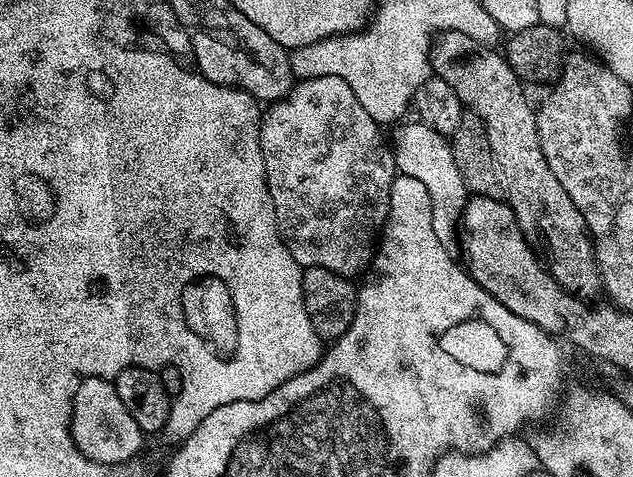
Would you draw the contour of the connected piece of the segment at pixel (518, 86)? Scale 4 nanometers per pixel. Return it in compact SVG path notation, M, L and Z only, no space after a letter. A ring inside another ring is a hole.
M444 31L433 39L433 46L430 49L430 67L437 77L444 80L444 84L448 84L448 88L452 88L452 92L456 92L463 107L469 113L476 115L484 124L488 144L492 148L492 156L498 165L498 183L502 186L501 197L510 206L518 223L530 222L528 232L531 237L542 236L551 252L551 262L546 266L551 276L568 294L580 300L591 300L590 298L601 295L604 286L593 238L586 228L584 216L548 167L543 149L540 148L538 115L535 107L533 105L530 107L530 102L522 91L523 83L512 67L506 63L505 57L499 51L497 54L496 50L489 45L482 45L462 32Z

